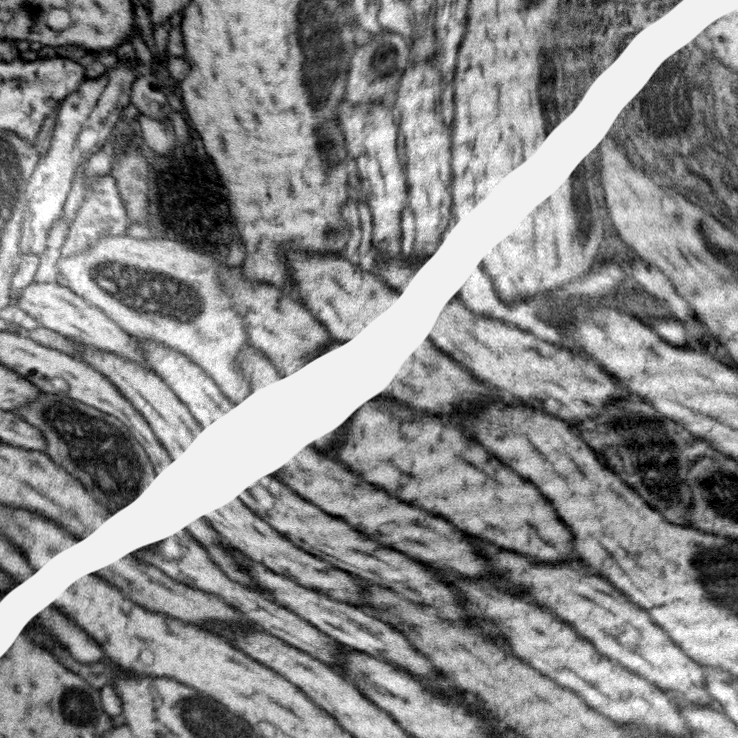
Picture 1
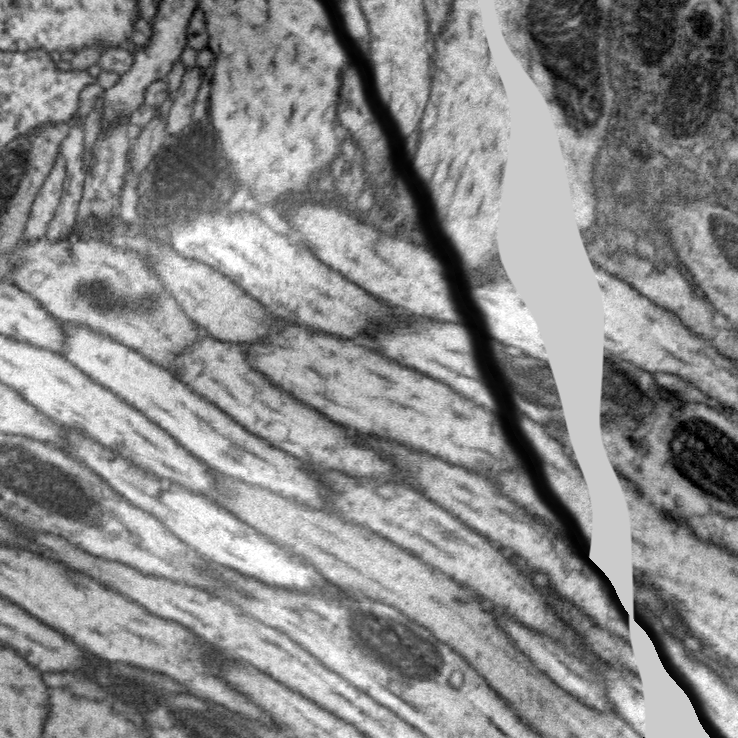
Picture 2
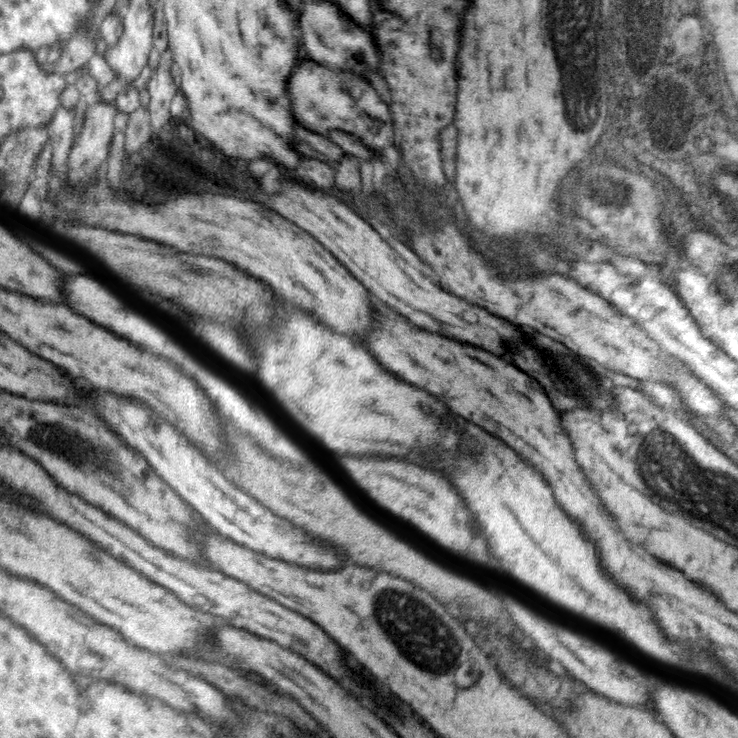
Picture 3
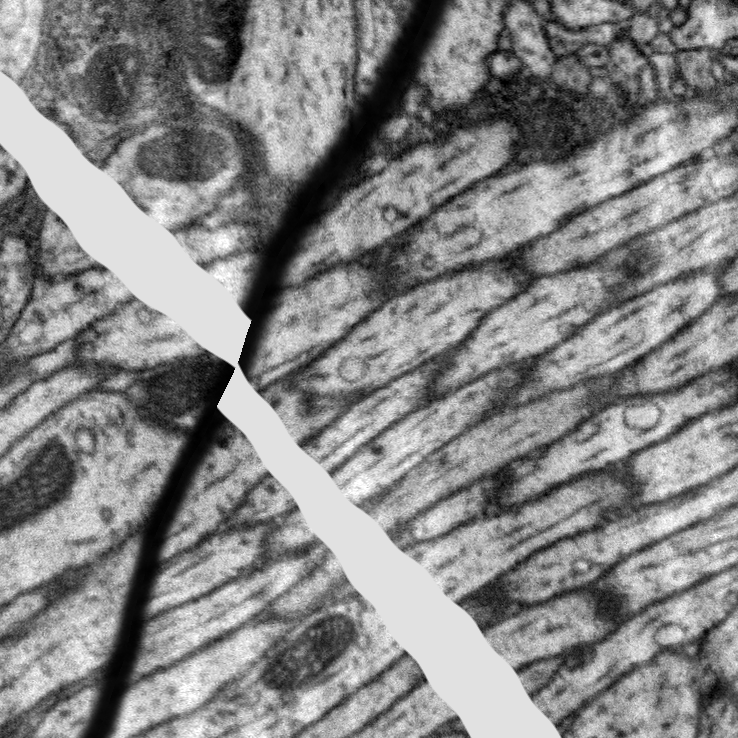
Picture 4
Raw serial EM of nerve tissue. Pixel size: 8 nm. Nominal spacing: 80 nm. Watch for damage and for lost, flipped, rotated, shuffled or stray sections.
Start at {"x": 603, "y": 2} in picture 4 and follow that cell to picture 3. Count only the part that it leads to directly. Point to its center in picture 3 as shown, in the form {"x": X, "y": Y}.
{"x": 130, "y": 55}

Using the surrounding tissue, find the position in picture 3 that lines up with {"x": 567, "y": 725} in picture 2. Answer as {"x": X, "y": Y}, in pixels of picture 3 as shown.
{"x": 580, "y": 710}

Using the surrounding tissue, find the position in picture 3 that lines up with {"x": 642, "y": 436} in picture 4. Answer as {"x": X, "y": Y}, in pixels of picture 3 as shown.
{"x": 133, "y": 437}

